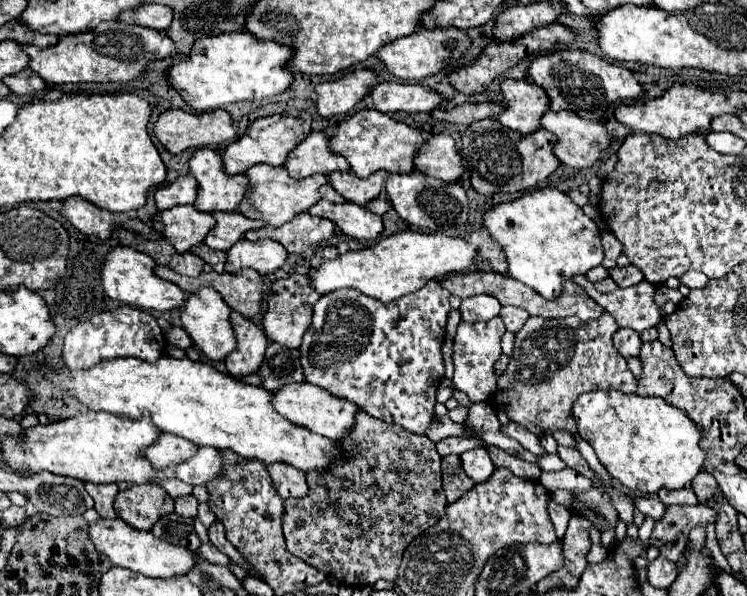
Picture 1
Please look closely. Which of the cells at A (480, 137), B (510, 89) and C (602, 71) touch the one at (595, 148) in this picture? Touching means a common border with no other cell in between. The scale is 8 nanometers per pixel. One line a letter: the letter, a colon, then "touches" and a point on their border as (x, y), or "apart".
A: touches (554, 144)
B: touches (542, 117)
C: touches (576, 114)

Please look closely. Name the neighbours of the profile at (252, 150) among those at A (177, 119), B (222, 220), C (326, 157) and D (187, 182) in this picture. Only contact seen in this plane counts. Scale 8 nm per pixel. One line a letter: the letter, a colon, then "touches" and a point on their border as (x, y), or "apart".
A: touches (230, 143)
B: apart
C: touches (296, 145)
D: apart

